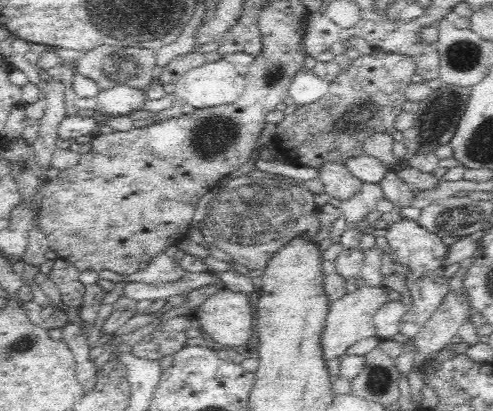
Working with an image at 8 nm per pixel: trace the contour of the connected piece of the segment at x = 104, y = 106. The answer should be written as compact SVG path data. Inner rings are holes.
M127 85L112 86L106 88L96 96L99 110L104 115L129 116L132 112L142 111L147 102L147 90L132 88Z

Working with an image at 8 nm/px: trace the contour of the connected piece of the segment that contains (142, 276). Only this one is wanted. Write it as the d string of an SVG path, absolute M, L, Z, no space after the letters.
M164 253L152 258L152 262L148 264L146 270L127 275L127 280L151 284L152 286L162 286L162 284L180 282L180 280L186 278L186 274L189 274L189 272L182 268L178 259Z

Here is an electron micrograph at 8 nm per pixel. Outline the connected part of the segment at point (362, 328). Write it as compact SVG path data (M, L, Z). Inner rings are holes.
M382 286L368 287L356 289L340 298L334 300L330 304L330 312L326 318L326 328L322 334L322 349L324 349L324 358L342 358L345 352L360 340L376 337L376 325L374 324L374 316L380 308L384 308L386 304L390 304L392 298L388 290Z

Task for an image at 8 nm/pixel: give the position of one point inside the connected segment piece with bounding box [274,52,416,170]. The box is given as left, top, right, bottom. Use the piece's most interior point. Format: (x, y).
(367, 98)

